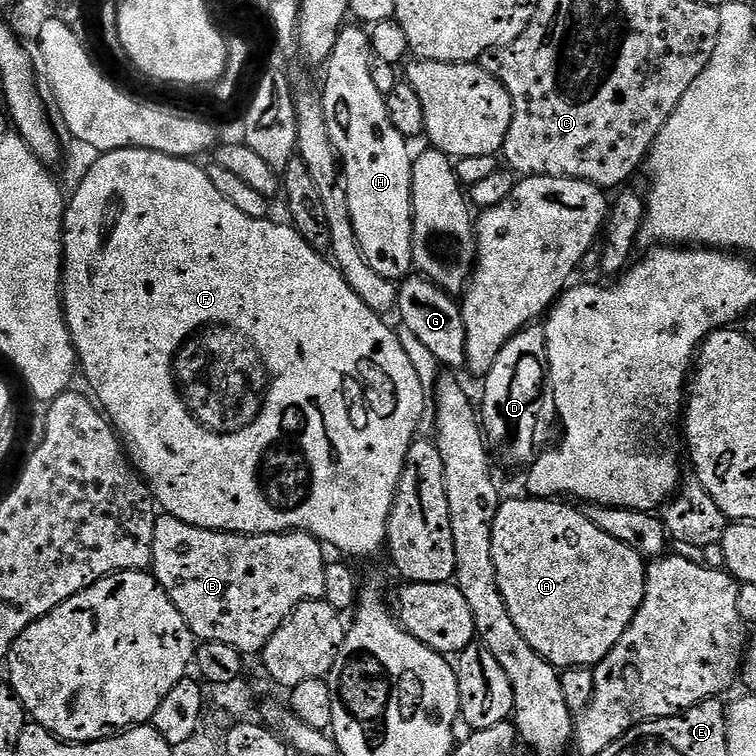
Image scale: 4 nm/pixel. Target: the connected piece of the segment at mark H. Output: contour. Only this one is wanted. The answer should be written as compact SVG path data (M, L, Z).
M349 23L340 32L338 42L334 42L334 50L330 54L324 76L324 109L326 110L326 126L330 130L332 147L336 150L339 163L342 165L342 183L348 193L348 209L354 222L354 234L358 238L358 246L370 262L370 267L378 270L382 278L404 279L413 271L412 263L412 162L413 153L408 153L409 141L394 126L388 113L388 101L374 86L372 73L372 37L359 23Z

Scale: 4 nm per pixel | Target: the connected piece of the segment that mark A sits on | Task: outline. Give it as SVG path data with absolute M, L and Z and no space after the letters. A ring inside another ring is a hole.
M556 498L505 499L494 518L492 549L498 590L514 626L556 669L592 668L614 650L644 600L646 560L606 530L598 530L583 511Z

